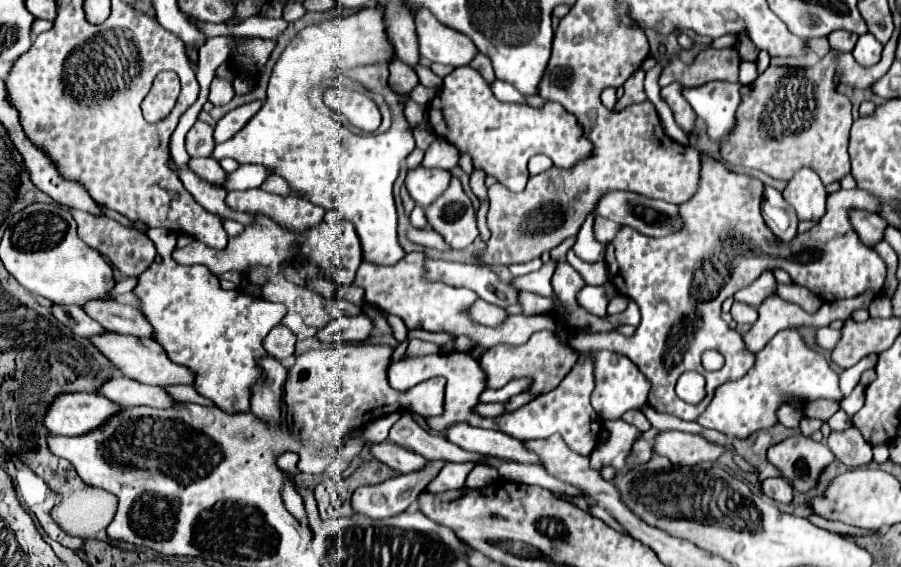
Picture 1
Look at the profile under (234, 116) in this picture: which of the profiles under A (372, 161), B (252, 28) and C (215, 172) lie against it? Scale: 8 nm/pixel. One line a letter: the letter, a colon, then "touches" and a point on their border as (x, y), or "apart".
A: touches (243, 127)
B: apart
C: apart

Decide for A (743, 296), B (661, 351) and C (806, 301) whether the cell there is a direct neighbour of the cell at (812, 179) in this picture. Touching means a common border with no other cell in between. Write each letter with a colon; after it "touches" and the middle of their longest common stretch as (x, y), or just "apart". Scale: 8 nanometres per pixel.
A: apart
B: touches (825, 209)
C: apart

